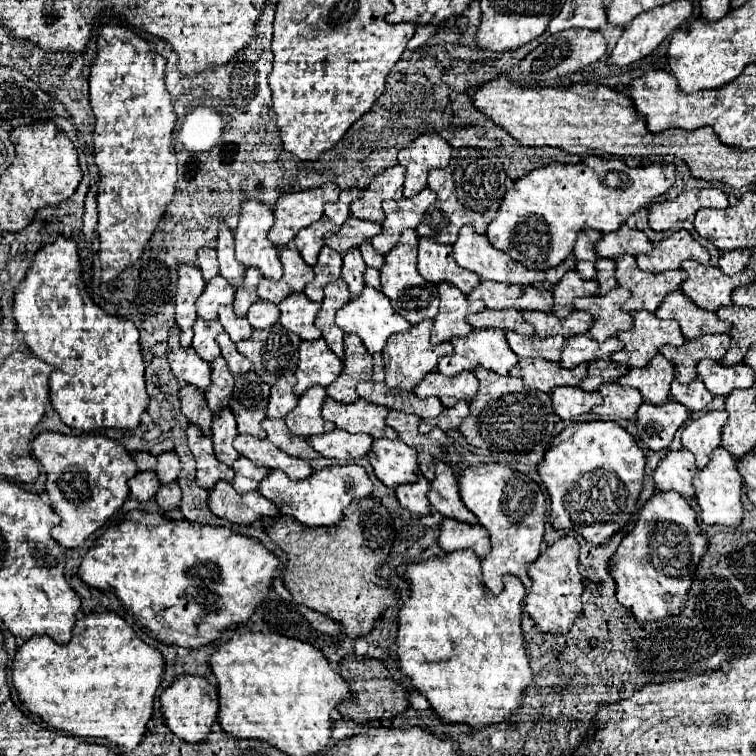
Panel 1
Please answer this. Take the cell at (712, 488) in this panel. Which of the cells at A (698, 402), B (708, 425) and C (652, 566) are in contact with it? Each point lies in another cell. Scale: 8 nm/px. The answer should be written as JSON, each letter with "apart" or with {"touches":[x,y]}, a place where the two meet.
{"A":"apart","B":{"touches":[710,457]},"C":{"touches":[698,516]}}

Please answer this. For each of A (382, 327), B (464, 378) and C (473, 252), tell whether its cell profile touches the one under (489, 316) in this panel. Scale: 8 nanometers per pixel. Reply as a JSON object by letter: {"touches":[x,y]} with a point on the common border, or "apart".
{"A":"apart","B":"apart","C":"apart"}

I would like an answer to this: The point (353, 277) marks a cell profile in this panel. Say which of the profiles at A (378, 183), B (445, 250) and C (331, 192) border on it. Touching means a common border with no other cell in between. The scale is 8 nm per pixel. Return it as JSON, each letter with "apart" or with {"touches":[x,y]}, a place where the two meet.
{"A":"apart","B":"apart","C":"apart"}

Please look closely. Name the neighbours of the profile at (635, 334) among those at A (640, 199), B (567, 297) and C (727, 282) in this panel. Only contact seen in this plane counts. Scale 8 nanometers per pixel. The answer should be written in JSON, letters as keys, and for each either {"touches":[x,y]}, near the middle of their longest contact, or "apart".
{"A":"apart","B":"apart","C":"apart"}

